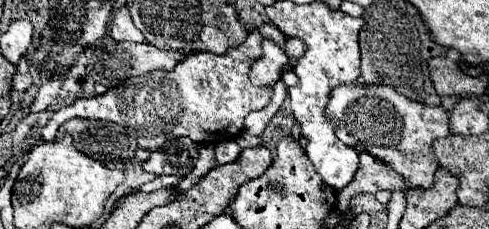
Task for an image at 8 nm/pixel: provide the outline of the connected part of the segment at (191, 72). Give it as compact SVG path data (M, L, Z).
M251 30L247 40L237 46L235 50L229 50L229 54L225 56L215 56L211 52L189 52L187 58L173 70L173 72L165 72L165 70L155 70L155 74L145 74L143 78L131 78L125 84L119 84L111 90L107 90L101 96L93 96L93 98L81 98L71 106L65 106L61 110L57 110L49 122L43 126L41 132L41 142L51 142L57 134L57 128L71 120L71 118L93 118L93 120L109 120L115 122L123 128L127 128L133 138L137 140L137 144L141 148L147 150L157 150L159 146L163 146L169 134L171 136L187 136L191 138L195 144L211 142L215 144L219 140L228 140L238 136L243 132L243 120L251 110L259 110L263 106L267 106L267 102L271 100L271 90L269 88L257 88L251 86L249 82L249 70L253 66L253 62L257 58L263 56L261 52L261 34L259 30Z

